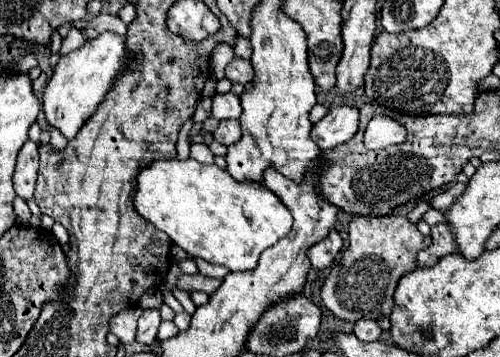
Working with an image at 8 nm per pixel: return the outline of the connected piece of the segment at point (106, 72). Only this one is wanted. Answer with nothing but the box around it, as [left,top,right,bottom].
[43,33,127,139]

